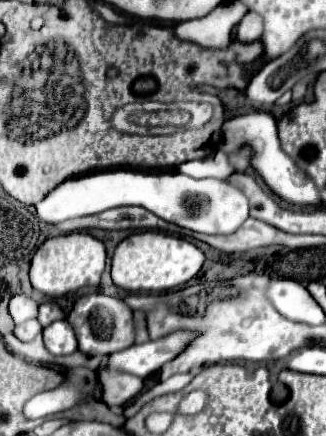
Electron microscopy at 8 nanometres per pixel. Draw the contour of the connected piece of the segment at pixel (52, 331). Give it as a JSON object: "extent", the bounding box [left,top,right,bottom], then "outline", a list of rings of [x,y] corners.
{"extent":[44,321,78,355],"outline":[[[54,321],[44,329],[44,345],[52,355],[70,355],[78,349],[76,335],[68,321]]]}

